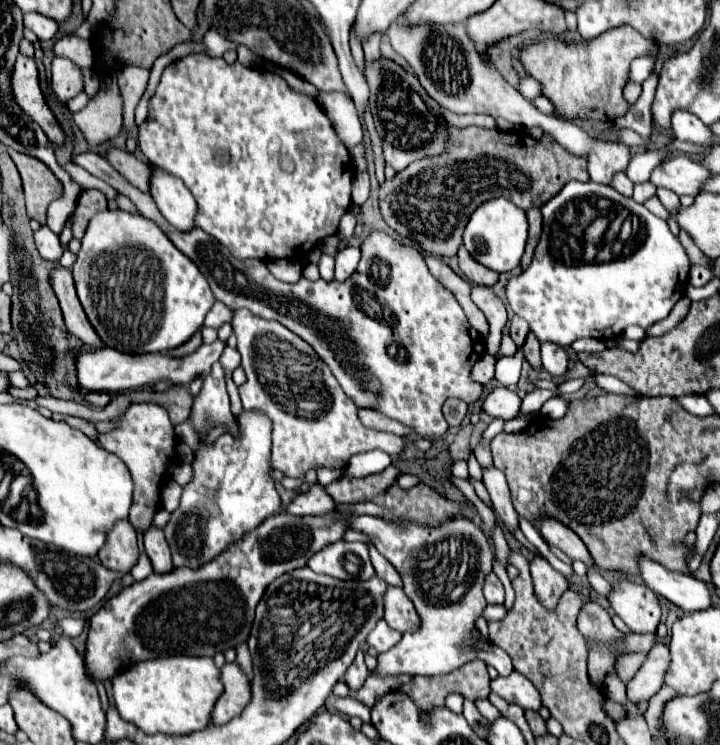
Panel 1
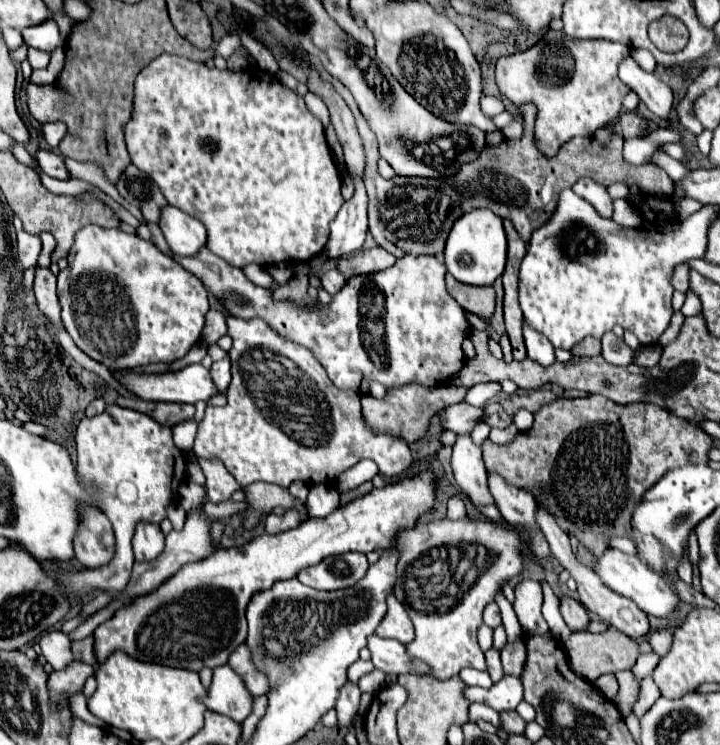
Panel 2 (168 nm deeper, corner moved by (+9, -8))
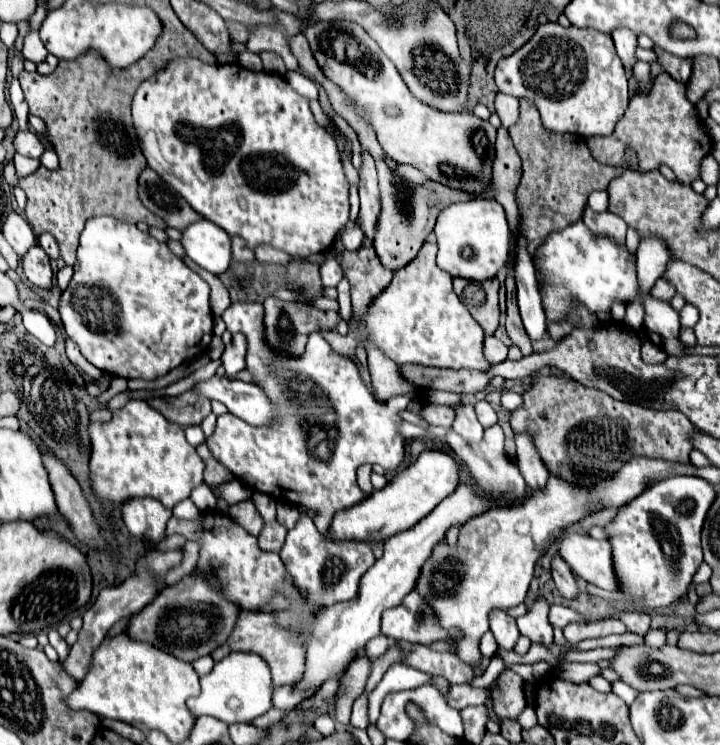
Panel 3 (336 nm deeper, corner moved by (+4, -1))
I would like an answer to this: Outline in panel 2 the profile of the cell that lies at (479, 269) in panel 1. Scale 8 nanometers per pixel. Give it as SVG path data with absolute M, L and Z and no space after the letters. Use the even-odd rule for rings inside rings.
M451 275L445 279L449 295L461 305L461 309L477 315L479 319L491 323L495 311L495 291L493 287L473 287L465 283L457 283Z

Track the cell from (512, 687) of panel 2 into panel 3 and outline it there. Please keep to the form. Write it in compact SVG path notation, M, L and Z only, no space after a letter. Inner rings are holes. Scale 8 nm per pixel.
M456 684L450 688L446 702L456 710L462 710L462 708L474 706L474 704L486 704L486 700L490 700L490 694L494 690L496 690L496 684L492 684L488 688L474 688L470 684Z

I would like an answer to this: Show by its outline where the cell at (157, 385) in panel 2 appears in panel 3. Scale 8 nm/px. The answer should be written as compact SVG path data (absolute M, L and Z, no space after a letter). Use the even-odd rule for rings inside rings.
M212 376L208 380L196 382L194 392L222 402L234 416L246 420L248 424L270 424L274 416L274 404L268 396L252 382L230 380L226 376Z

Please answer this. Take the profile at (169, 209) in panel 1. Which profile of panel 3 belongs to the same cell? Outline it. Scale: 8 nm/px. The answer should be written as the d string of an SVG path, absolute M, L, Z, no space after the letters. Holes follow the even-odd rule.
M206 218L182 230L180 242L186 256L212 274L222 274L232 260L230 236L216 224L210 224L210 220Z

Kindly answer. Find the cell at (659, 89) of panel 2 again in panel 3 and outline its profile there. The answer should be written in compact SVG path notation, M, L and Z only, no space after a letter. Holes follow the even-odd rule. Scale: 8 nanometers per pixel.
M620 28L620 30L612 32L612 40L616 44L616 52L618 52L624 68L630 72L634 68L634 64L638 62L638 58L636 58L636 48L638 48L636 34L630 32L630 30Z

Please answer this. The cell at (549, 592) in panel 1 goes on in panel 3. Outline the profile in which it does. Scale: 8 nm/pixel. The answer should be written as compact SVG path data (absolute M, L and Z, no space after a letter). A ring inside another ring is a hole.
M538 596L534 604L528 608L528 612L516 618L520 634L528 636L532 642L550 644L554 636L552 636L552 626L548 622L548 610L550 610L550 604L546 602L546 598Z

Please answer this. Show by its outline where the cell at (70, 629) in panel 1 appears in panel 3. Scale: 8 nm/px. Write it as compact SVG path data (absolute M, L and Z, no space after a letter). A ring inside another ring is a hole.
M50 630L48 632L48 640L50 640L50 646L58 652L58 660L66 660L66 654L70 654L70 646L66 644L66 640L56 632L56 630Z

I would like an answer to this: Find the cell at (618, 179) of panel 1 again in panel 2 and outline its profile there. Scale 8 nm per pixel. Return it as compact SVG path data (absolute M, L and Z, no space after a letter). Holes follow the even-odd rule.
M617 199L613 203L615 213L613 213L613 221L625 229L635 229L641 225L641 219L637 219L633 207L629 207L629 203L625 199Z

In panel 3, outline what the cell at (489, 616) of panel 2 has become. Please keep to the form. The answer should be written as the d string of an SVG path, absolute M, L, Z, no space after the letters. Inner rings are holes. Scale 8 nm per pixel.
M494 610L490 612L490 630L496 636L496 642L502 650L512 650L520 632L516 628L516 620L502 610Z

